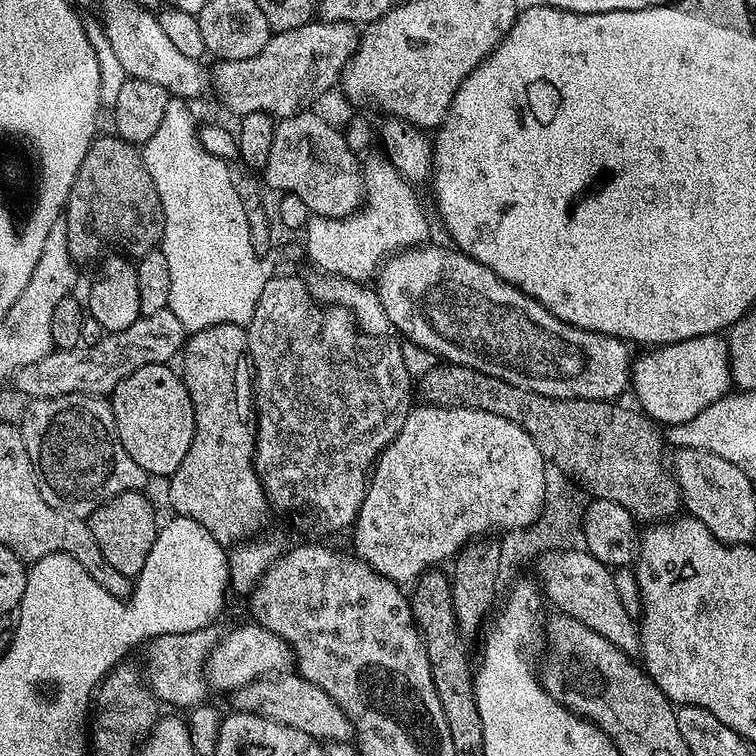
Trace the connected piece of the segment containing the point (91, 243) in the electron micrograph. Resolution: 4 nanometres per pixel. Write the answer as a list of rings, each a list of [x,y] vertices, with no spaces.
[[[115,134],[97,135],[86,158],[82,158],[82,166],[74,178],[74,186],[70,186],[62,223],[66,226],[66,238],[72,259],[80,266],[87,260],[99,261],[102,256],[100,251],[104,247],[110,248],[108,250],[119,250],[129,258],[139,258],[148,252],[157,251],[164,239],[164,211],[158,198],[158,190],[144,165],[141,149]]]

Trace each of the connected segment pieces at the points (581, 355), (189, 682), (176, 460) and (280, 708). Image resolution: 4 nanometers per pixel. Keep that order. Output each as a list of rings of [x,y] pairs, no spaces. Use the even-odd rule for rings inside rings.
[[[435,242],[429,243],[427,246],[417,246],[415,248],[405,248],[384,261],[378,272],[378,293],[381,298],[382,306],[385,307],[386,315],[390,318],[393,329],[403,337],[405,341],[409,340],[412,344],[417,344],[420,348],[425,348],[428,352],[433,352],[436,356],[441,356],[441,361],[450,364],[461,364],[462,366],[470,366],[474,370],[482,370],[482,374],[490,374],[494,378],[502,378],[506,382],[510,382],[514,386],[522,386],[526,390],[534,390],[543,396],[550,398],[558,398],[559,400],[610,400],[615,401],[625,391],[630,388],[632,378],[632,363],[634,361],[634,352],[625,341],[620,340],[617,336],[607,336],[606,334],[598,334],[590,330],[582,330],[570,326],[566,322],[562,322],[558,318],[554,318],[554,314],[550,314],[550,310],[546,310],[534,298],[530,298],[526,294],[522,294],[522,290],[518,290],[514,286],[510,286],[502,278],[498,278],[498,274],[494,274],[494,270],[490,270],[486,266],[479,264],[475,256],[467,256],[466,253],[457,250],[455,247],[439,248]]]
[[[209,626],[186,634],[162,634],[147,645],[148,672],[146,668],[146,680],[152,689],[152,693],[156,695],[157,701],[163,702],[165,705],[167,705],[166,703],[173,704],[176,708],[191,710],[209,699],[210,685],[206,679],[206,665],[208,655],[212,653],[212,647],[221,635],[221,629],[218,630],[216,626]]]
[[[151,364],[134,370],[110,393],[118,438],[126,446],[126,454],[142,466],[149,477],[171,478],[182,466],[190,442],[194,442],[194,406],[186,390],[181,373],[168,364]]]
[[[273,674],[263,676],[261,680],[250,682],[231,693],[231,707],[237,712],[258,714],[258,718],[266,718],[270,722],[278,722],[282,726],[294,726],[294,730],[302,730],[302,734],[310,734],[321,742],[348,742],[353,739],[352,724],[348,715],[314,682],[299,674]]]

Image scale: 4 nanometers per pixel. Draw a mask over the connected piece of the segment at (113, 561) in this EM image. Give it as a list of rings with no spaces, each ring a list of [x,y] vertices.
[[[143,491],[118,494],[98,506],[86,520],[88,529],[94,534],[94,542],[98,542],[98,550],[102,550],[102,558],[106,558],[118,574],[129,578],[135,578],[142,566],[146,566],[146,557],[150,555],[150,546],[154,546],[158,531],[156,512],[144,495]]]

